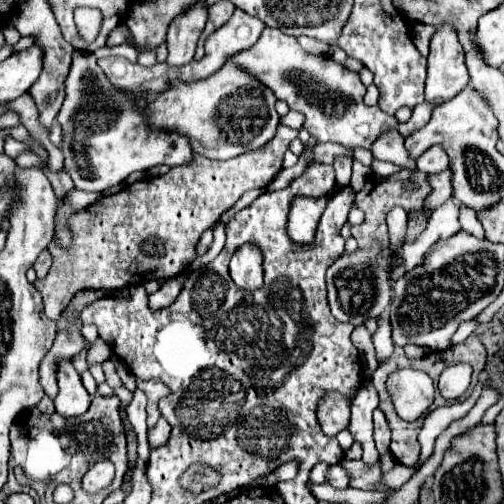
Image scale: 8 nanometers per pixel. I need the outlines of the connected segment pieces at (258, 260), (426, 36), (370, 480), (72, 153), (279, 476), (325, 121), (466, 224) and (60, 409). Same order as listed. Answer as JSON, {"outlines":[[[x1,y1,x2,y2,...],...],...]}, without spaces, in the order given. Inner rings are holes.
{"outlines":[[[254,244,241,246,232,256,229,273,244,290,256,290,262,286,262,252]],[[418,22,412,26,412,40,414,40,414,44,422,56,428,56,428,44,430,44,430,38,434,32,436,32,436,28,428,26,428,24]],[[342,458,340,460,340,466,348,472,350,476,350,486,352,488,360,488,360,490,386,490,382,484,380,484,380,464,368,468,362,460,348,460,348,458]],[[74,52,74,62,66,80,66,98,58,112,58,122,64,130,64,168,72,176,78,190,98,192,110,190,124,182,136,170,148,170,150,166,186,166,192,162,190,144,174,134,148,132,140,110,146,102,130,102,126,94,110,90,110,82,98,68,94,54]],[[293,460,278,467,268,475,266,486,274,487,278,482,292,480,298,472,298,466,300,466,300,464,298,464,296,460]],[[264,28,262,36,258,38,258,42,250,48,250,50,244,50,242,54,236,54,234,58,230,58,234,62,240,62,242,68,250,70,250,74,254,74,260,82,264,82,264,86,268,86,278,100,284,100,290,110,298,110,306,116,306,122,304,122,304,128,314,136,318,138,318,142,338,142,346,148,366,148,370,150,372,144,378,140,378,136,386,130,398,130,402,134,402,138,408,138,414,130,422,128,428,120,430,120,430,114,434,110,434,106,426,106,424,102,414,106,414,112,412,112,412,118,404,124,400,124,394,116,388,116,384,114,378,106,366,106,362,102,364,98,364,92,366,92,366,86,360,82,358,74,346,70,344,66,340,64,334,64,334,60,330,60,328,56,310,56,306,54,294,36,288,36,288,34,282,34,280,30,274,30,274,28]],[[458,204,458,208,460,208,460,224,462,224,462,228,464,228,466,232,478,236,478,238,484,238,482,228,478,226,478,218,476,218,476,214,474,214,468,206,462,206,462,204]],[[58,358,58,396,56,396,56,412,70,418,84,414,90,406,90,394,82,386,82,380,72,366,72,360]]]}

